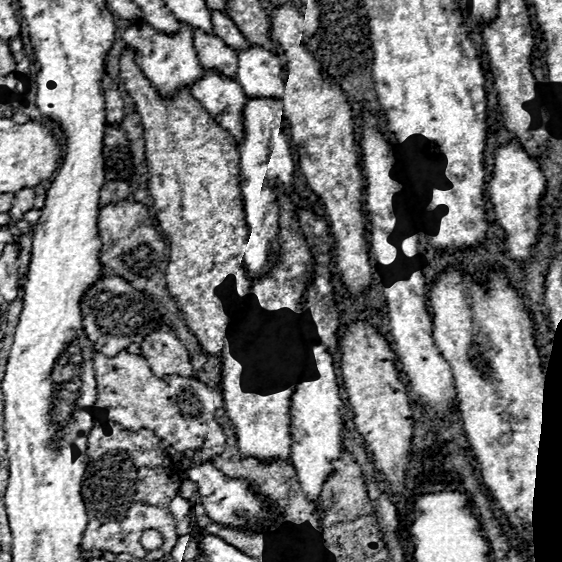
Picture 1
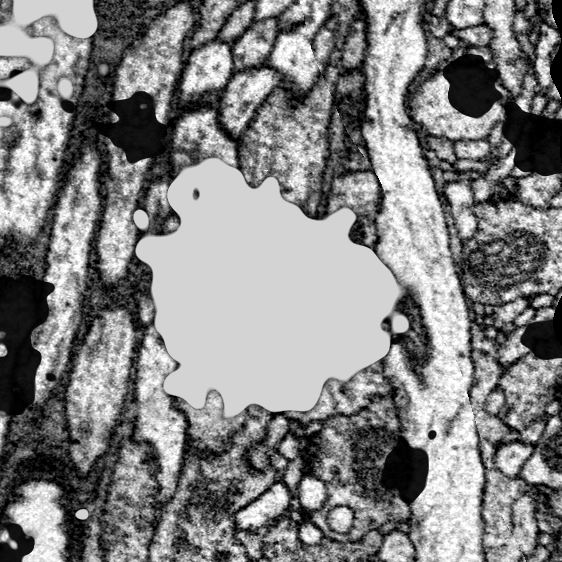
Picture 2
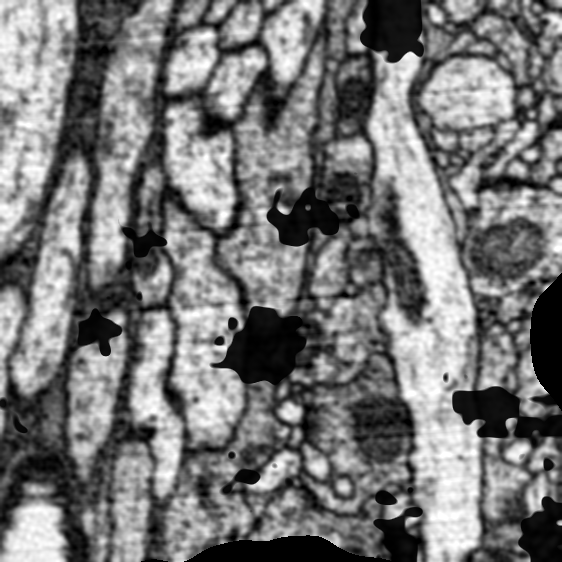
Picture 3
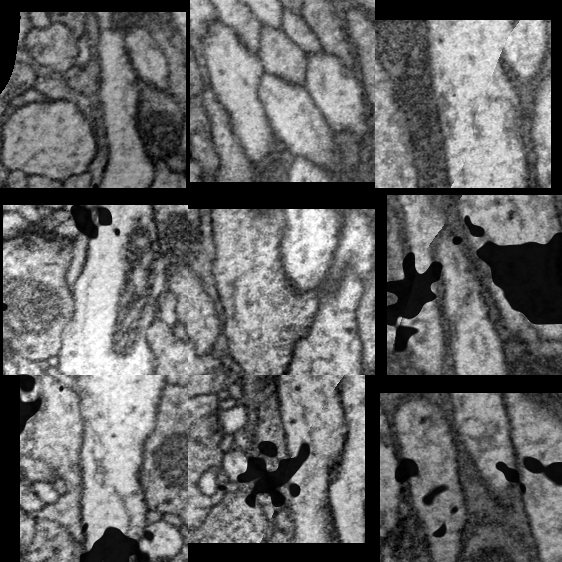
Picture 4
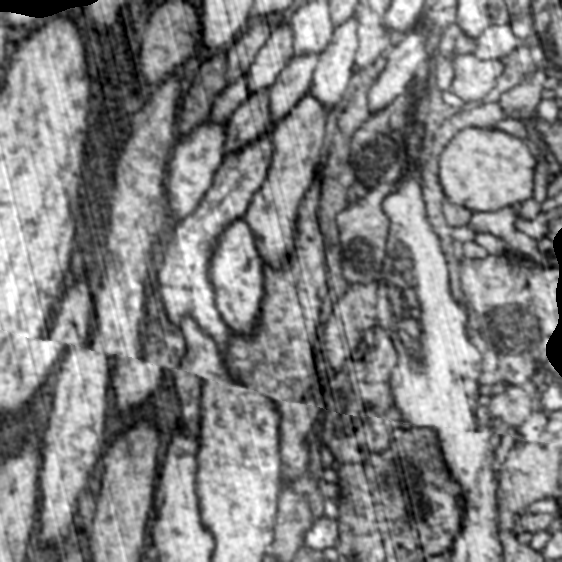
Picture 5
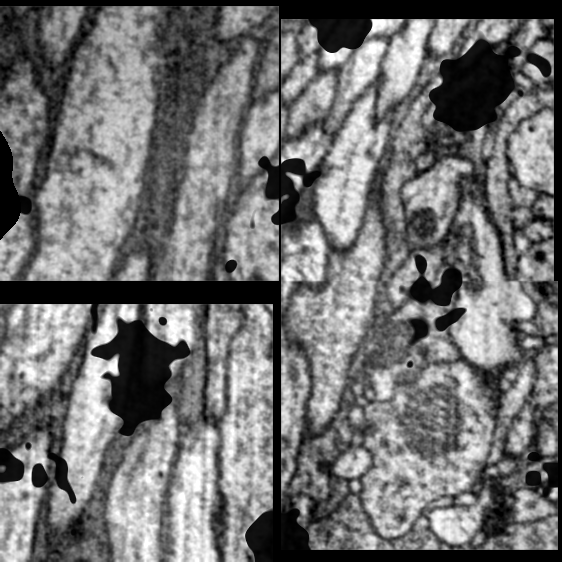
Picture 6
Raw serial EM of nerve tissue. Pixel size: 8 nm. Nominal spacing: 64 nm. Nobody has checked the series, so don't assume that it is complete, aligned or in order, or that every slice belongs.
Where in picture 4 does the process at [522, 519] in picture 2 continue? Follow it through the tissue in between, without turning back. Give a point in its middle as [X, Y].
[24, 524]

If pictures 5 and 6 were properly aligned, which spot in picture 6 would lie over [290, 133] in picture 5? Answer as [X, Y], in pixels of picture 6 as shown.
[364, 104]

